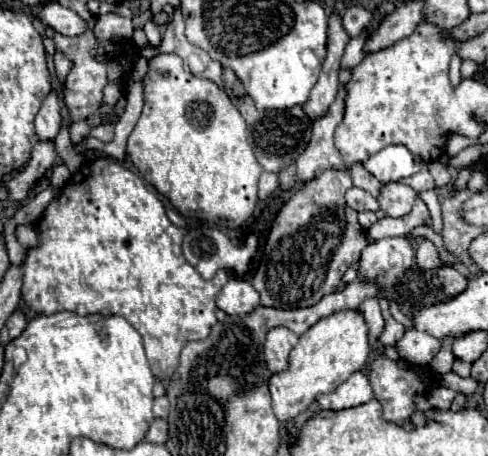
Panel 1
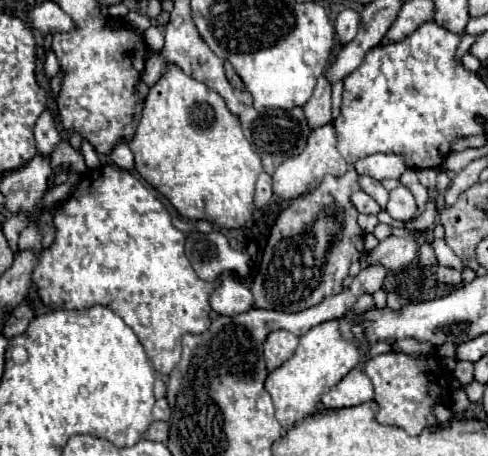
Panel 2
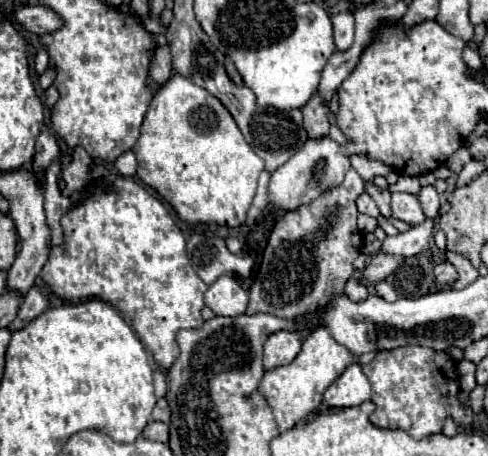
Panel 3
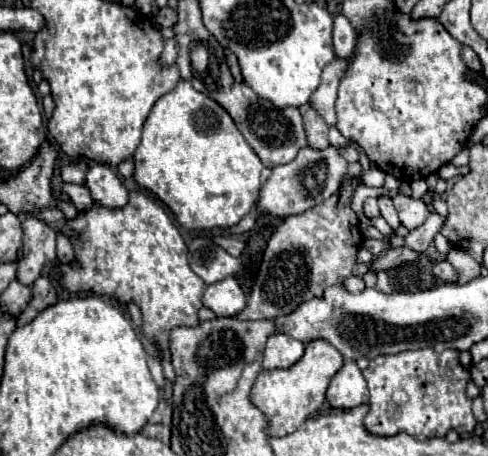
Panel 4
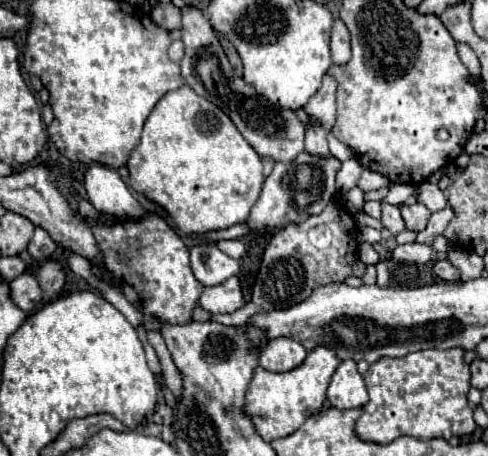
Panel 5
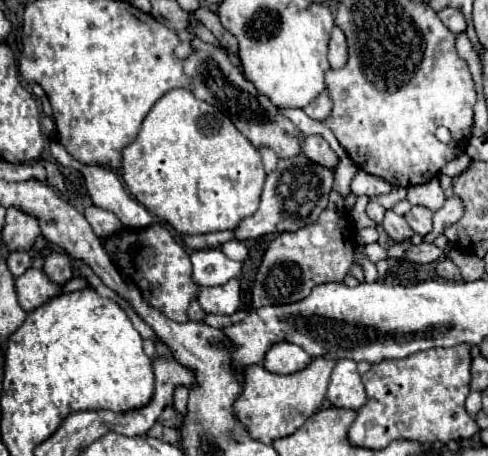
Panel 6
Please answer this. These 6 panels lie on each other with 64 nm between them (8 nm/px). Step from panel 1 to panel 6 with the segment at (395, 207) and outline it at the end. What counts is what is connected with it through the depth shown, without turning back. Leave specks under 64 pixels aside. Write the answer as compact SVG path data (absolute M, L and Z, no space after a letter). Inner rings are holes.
M412 206L412 210L404 218L416 234L426 236L432 230L432 216L434 212L430 212L426 206Z

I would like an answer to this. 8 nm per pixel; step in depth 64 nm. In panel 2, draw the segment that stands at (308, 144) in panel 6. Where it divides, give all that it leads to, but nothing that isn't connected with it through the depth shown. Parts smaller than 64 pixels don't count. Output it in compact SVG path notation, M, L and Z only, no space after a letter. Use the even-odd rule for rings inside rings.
M322 76L314 88L312 98L304 106L304 114L308 120L310 130L320 128L324 124L332 122L332 106L330 106L330 82Z

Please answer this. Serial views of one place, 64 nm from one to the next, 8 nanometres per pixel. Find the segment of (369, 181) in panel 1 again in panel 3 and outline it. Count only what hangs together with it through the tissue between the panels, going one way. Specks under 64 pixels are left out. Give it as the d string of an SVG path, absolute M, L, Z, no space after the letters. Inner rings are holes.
M366 182L366 192L368 192L368 194L374 198L374 202L378 204L380 214L386 216L386 218L390 218L390 216L392 216L392 210L390 210L390 194L388 194L386 190L376 188L372 182Z

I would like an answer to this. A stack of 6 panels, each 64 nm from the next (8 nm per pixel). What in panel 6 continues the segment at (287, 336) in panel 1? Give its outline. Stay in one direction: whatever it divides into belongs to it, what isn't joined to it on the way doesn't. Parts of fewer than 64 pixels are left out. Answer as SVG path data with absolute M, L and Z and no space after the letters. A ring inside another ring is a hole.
M290 342L274 344L264 358L264 368L274 374L294 374L304 370L312 362L312 356L308 356L300 346Z

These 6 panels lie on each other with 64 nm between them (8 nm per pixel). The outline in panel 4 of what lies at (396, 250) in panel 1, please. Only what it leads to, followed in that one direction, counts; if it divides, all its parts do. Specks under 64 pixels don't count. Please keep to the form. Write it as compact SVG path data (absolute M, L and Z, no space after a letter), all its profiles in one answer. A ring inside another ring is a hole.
M432 212L428 216L428 220L420 228L412 230L406 238L398 238L398 236L392 238L390 246L408 246L412 250L424 252L430 246L430 242L434 240L434 236L440 232L440 228L444 226L444 220L446 220L446 216L440 216L440 214Z

